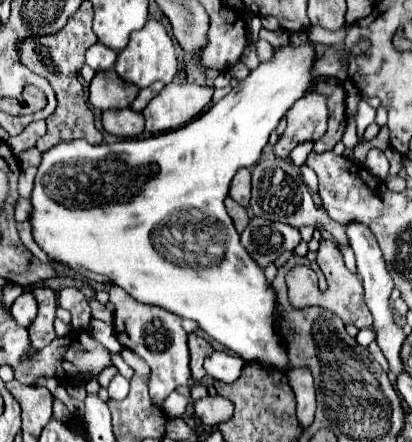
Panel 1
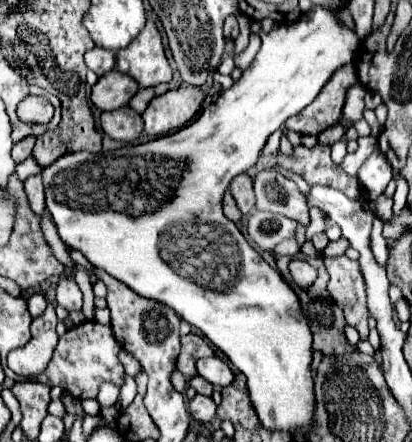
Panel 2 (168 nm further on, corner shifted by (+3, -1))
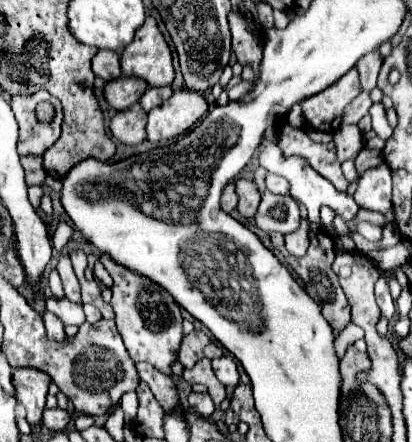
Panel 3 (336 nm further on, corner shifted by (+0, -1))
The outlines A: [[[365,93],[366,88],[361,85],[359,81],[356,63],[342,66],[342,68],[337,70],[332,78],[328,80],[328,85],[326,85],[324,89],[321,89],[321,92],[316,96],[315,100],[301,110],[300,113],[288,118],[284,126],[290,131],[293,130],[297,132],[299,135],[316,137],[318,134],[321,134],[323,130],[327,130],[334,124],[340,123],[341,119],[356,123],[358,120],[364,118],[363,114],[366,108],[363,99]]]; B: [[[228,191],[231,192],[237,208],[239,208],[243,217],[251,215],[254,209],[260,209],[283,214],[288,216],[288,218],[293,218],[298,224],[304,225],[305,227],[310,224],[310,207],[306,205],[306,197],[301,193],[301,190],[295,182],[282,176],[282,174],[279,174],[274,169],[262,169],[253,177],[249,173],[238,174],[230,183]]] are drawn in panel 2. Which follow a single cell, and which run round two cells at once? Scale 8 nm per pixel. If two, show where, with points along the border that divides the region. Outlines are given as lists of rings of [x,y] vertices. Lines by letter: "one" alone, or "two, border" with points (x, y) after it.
A: two, border (359, 83), (354, 84), (347, 91), (345, 103), (341, 110), (342, 118)
B: two, border (253, 177), (252, 184), (256, 208)

